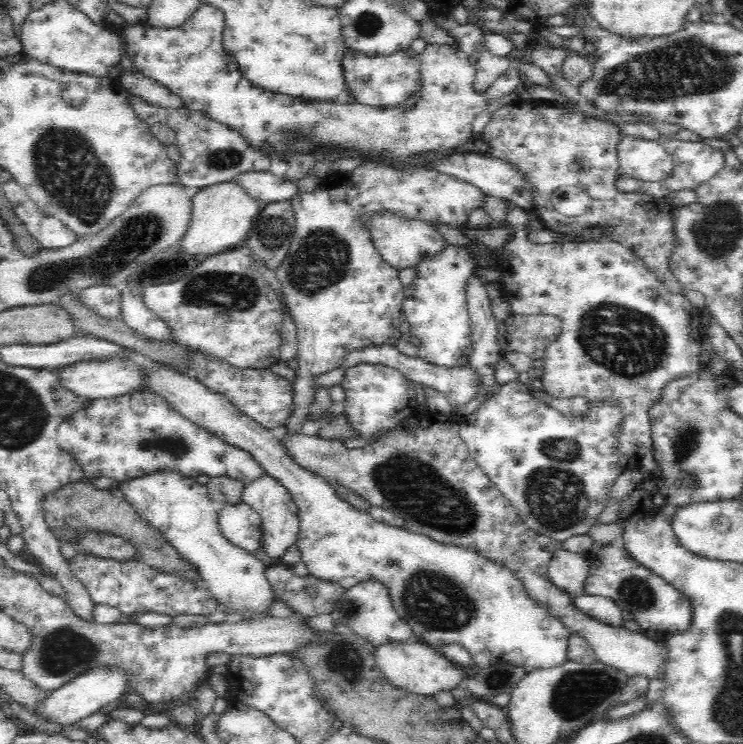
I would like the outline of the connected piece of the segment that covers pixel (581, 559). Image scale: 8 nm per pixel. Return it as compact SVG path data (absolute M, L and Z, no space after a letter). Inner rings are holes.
M555 543L555 551L550 557L548 580L571 594L582 592L583 584L590 572L590 559L583 554L564 549L562 543Z

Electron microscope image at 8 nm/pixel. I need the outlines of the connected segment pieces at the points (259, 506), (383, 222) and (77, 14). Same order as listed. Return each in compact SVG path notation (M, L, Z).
M266 473L252 479L252 483L245 486L241 499L260 515L262 551L270 557L280 559L288 546L296 544L299 535L298 505L292 499L290 491L278 479Z
M376 214L370 222L372 231L372 242L376 245L378 253L382 255L385 262L396 269L416 268L422 262L431 260L434 256L440 256L449 246L444 235L435 228L435 225L428 224L416 219L406 219L395 214Z
M49 2L40 10L30 11L24 19L20 36L22 52L61 71L96 78L114 78L122 72L123 45L111 25L100 27L92 24L88 15L76 10L69 2Z

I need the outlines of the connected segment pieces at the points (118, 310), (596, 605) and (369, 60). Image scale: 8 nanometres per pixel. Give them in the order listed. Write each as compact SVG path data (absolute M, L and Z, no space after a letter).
M97 284L80 291L84 304L104 320L122 321L122 292L115 286Z
M581 594L580 598L574 599L574 603L593 620L612 627L625 628L623 611L609 598Z
M346 48L344 60L344 80L348 83L355 102L375 107L394 108L404 105L412 96L420 96L422 78L420 76L420 59L412 49L400 50L383 57L354 54Z

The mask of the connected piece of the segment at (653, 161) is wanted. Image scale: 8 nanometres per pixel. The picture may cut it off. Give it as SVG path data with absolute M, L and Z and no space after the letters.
M625 135L618 146L619 173L642 182L662 182L674 164L657 141L635 140Z

